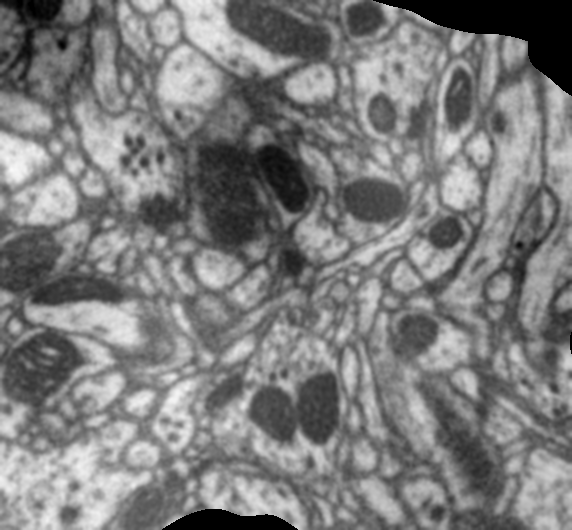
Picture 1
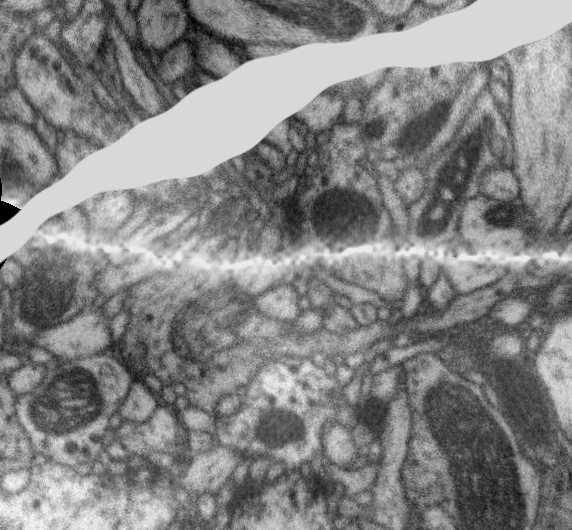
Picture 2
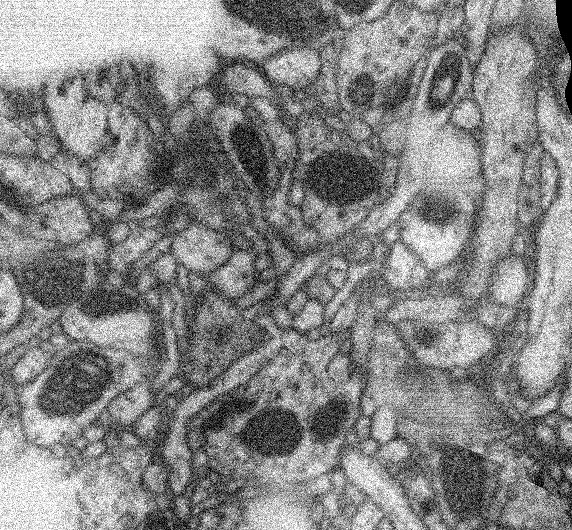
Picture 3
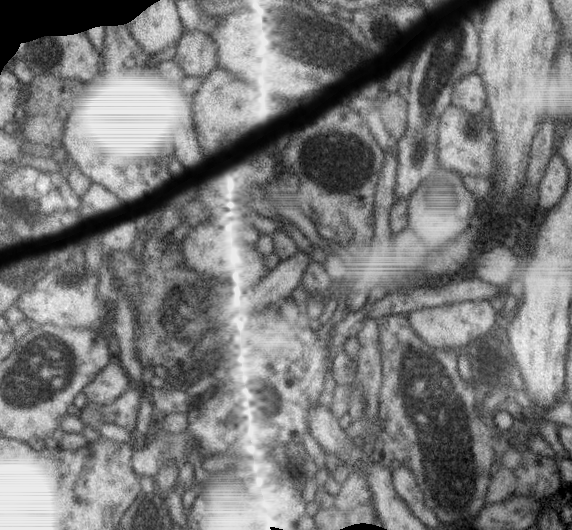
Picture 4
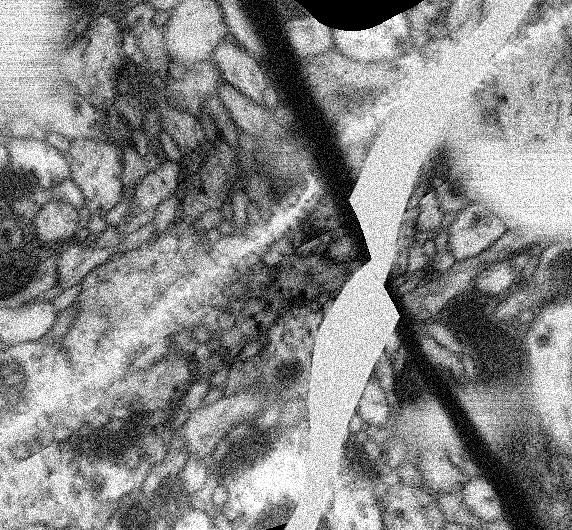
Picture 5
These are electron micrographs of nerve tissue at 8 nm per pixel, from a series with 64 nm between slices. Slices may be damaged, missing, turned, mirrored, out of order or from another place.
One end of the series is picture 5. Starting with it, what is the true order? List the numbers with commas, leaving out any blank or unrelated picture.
5, 2, 4, 3, 1

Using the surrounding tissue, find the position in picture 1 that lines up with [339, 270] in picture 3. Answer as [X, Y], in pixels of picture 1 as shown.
[354, 274]

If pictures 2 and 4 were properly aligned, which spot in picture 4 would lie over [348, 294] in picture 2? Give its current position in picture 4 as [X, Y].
[318, 245]

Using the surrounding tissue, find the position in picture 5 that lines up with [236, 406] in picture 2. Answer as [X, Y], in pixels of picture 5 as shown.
[253, 350]

